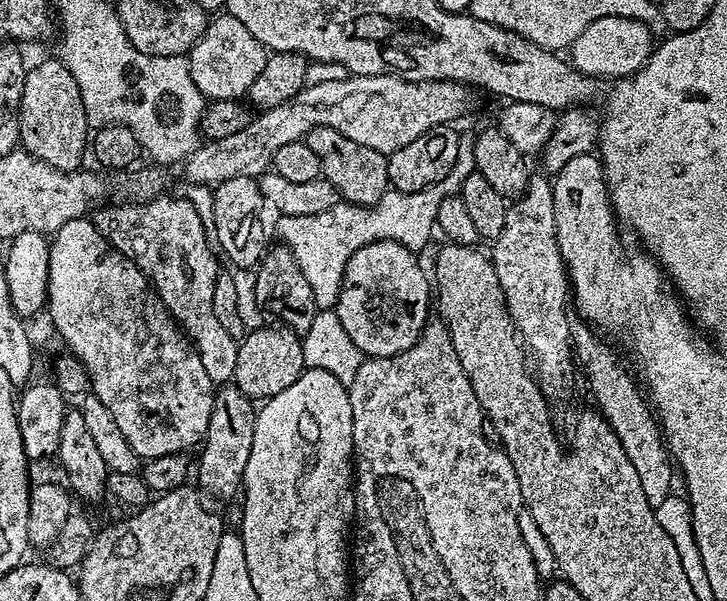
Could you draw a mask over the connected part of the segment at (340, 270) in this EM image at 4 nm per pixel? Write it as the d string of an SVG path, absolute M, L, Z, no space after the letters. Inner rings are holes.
M337 202L324 212L279 217L280 221L276 224L279 243L292 252L302 278L306 278L312 291L312 302L317 309L328 310L335 305L348 257L362 245L370 244L385 235L383 222L368 208L371 207L356 202Z

